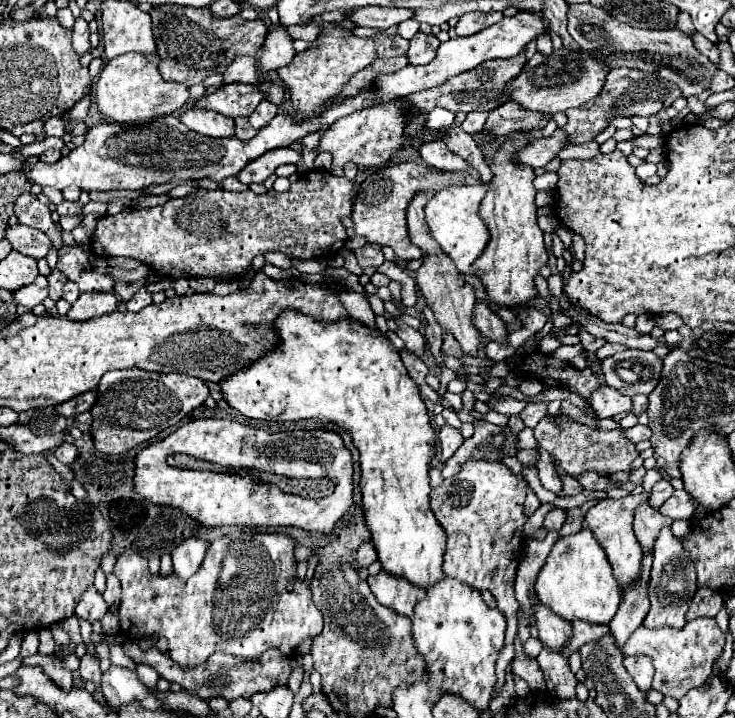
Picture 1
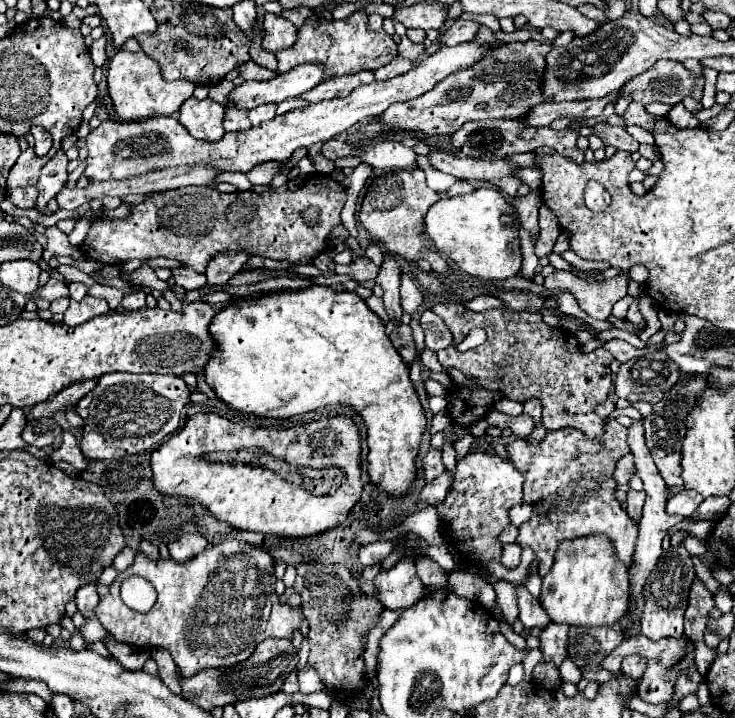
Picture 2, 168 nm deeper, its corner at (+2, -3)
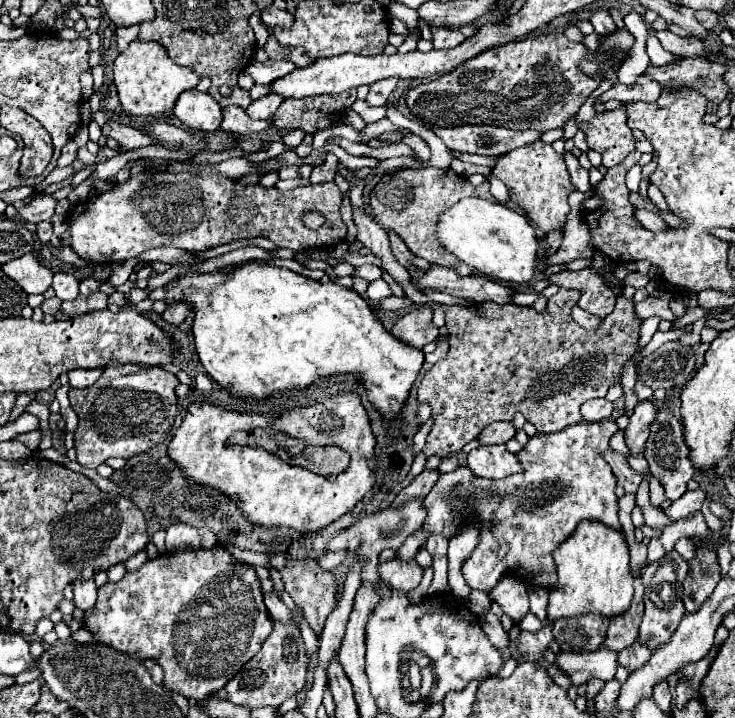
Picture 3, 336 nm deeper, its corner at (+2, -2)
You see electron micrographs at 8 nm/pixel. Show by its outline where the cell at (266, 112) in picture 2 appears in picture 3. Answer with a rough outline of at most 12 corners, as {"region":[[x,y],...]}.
{"region":[[266,95],[252,101],[246,113],[252,119],[270,119],[284,97]]}

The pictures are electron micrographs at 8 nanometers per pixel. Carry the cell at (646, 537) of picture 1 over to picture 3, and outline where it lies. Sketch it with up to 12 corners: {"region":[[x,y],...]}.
{"region":[[604,451],[618,485],[628,493],[638,489],[642,477],[628,465],[626,457]]}

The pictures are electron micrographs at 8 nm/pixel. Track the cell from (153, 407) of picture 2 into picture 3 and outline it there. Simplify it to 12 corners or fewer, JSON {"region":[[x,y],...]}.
{"region":[[108,363],[70,389],[82,467],[166,441],[176,375]]}

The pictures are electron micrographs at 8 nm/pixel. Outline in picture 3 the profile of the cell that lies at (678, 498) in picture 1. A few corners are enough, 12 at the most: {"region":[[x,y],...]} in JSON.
{"region":[[702,489],[686,491],[664,513],[684,519],[702,509],[706,493]]}

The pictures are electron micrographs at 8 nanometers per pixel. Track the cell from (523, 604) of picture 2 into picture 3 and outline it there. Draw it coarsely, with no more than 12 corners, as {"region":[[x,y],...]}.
{"region":[[506,573],[488,593],[514,621],[528,613],[522,579]]}

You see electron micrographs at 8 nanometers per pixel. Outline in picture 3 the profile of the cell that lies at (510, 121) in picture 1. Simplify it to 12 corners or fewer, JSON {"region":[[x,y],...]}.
{"region":[[640,75],[636,83],[616,83],[596,101],[646,101],[654,103],[662,93],[656,79]]}

